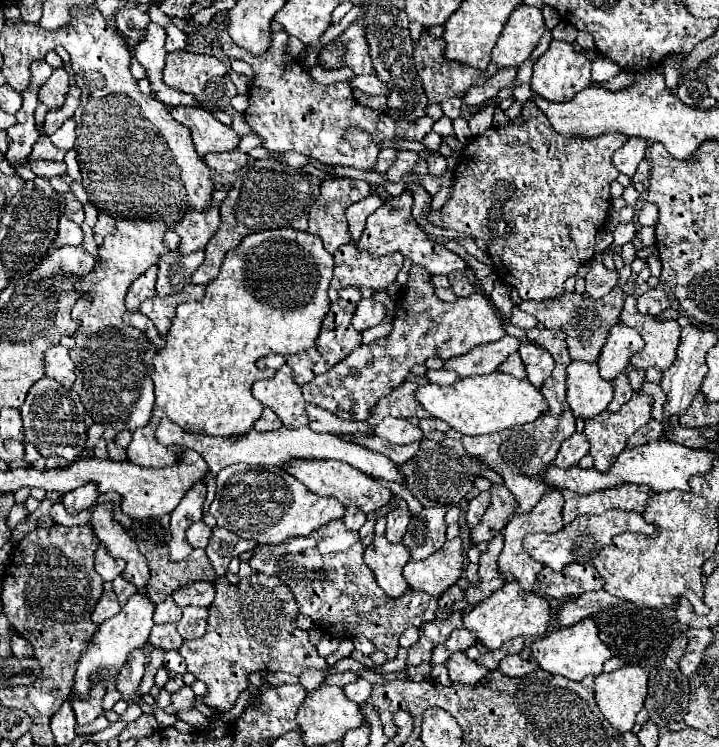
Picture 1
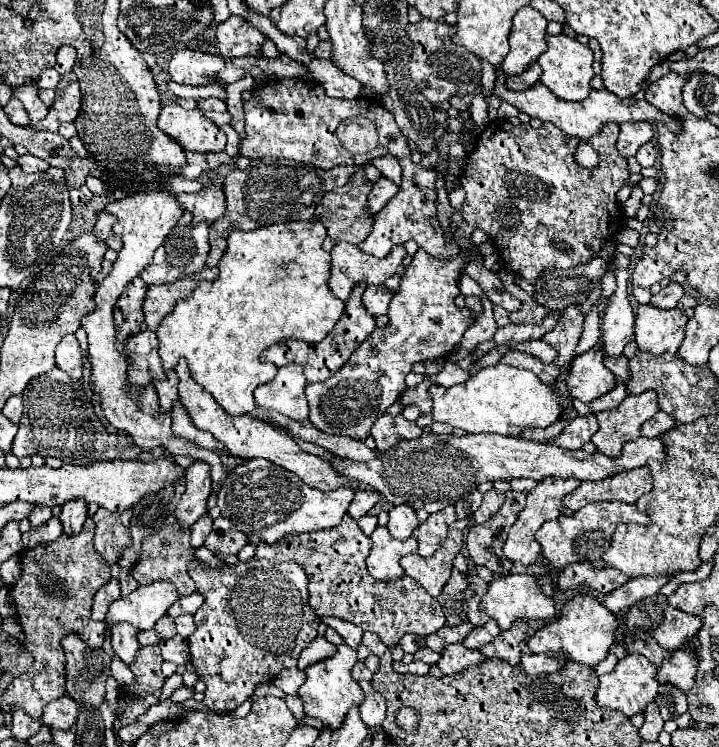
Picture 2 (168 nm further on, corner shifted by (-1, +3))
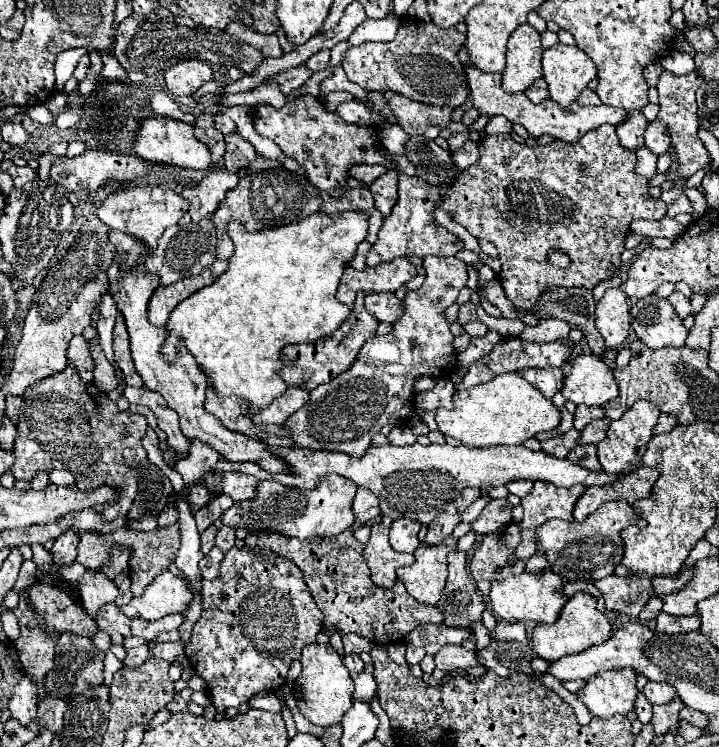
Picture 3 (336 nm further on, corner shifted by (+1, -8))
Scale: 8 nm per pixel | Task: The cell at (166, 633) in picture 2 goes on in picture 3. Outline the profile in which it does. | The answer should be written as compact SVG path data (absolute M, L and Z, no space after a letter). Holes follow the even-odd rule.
M181 640L179 642L159 642L151 648L151 654L155 658L163 658L167 662L173 662L175 656L183 654L183 642Z

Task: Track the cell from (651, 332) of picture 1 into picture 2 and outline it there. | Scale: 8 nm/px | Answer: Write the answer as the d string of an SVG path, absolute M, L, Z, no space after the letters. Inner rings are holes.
M639 305L635 313L635 341L639 349L661 355L665 351L677 353L683 337L687 315L681 309L657 309L653 305Z

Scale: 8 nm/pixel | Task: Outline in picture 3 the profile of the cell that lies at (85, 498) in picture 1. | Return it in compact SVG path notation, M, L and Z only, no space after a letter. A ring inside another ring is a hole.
M67 528L53 544L53 562L55 564L71 564L77 556L77 544L79 544L79 532L73 528Z

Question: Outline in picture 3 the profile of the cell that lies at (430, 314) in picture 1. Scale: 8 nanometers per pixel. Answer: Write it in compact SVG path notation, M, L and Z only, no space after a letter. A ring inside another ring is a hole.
M427 256L423 258L425 268L425 282L419 290L407 292L403 298L403 314L393 322L393 330L385 336L369 338L363 348L359 350L351 368L327 384L317 386L311 390L309 402L295 412L293 420L289 420L287 428L293 434L293 440L301 448L311 450L335 450L345 452L349 456L361 458L369 446L371 438L385 426L385 424L405 424L407 418L413 414L413 384L415 378L429 374L435 378L449 376L457 370L457 352L453 348L453 334L449 330L449 322L445 318L445 310L455 304L459 290L467 284L467 270L459 258L441 258L441 256Z

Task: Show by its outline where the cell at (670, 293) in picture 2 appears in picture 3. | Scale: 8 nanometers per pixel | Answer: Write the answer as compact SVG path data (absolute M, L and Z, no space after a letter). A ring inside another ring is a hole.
M673 292L667 300L671 302L671 306L675 308L675 312L677 312L677 316L679 316L679 318L685 318L685 316L689 316L689 314L691 314L689 298L685 298L681 292Z

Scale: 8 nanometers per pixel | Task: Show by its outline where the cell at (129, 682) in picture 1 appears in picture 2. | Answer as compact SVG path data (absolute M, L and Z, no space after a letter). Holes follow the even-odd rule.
M113 625L111 627L111 645L115 653L121 657L125 665L131 665L135 661L139 641L137 641L137 629L131 625Z

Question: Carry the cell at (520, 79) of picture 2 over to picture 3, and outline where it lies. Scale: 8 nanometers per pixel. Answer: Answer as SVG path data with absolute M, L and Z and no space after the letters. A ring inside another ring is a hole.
M539 78L537 82L533 82L533 86L525 92L525 96L529 96L531 102L541 102L545 98L549 98L549 90L547 90L547 82L543 78Z

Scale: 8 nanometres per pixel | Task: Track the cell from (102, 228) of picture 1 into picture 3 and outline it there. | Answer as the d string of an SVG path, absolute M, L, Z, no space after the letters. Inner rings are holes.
M109 232L109 240L111 244L117 248L117 258L113 260L113 264L107 270L109 276L109 286L111 286L111 294L117 302L117 308L121 310L121 314L125 316L125 324L129 330L129 338L131 338L131 354L133 354L133 362L135 368L139 372L139 376L143 378L143 384L153 390L159 392L161 396L165 396L169 408L173 408L179 414L179 424L181 424L181 432L191 438L191 440L201 440L207 446L215 448L227 462L255 462L261 468L265 468L265 472L273 472L273 474L289 474L289 464L285 460L281 460L277 454L273 454L269 450L267 444L247 438L239 432L231 432L227 430L213 414L209 414L203 408L205 402L205 390L207 390L207 380L205 374L201 372L201 368L197 366L197 362L193 360L193 356L189 356L187 352L181 352L181 356L177 356L177 360L173 364L165 364L161 360L159 348L165 340L165 328L157 328L151 326L147 320L147 302L153 294L153 290L157 288L157 280L155 276L149 276L143 268L143 264L139 264L137 268L133 268L133 272L129 272L129 276L121 276L121 268L135 264L141 256L145 256L145 248L141 248L141 244L137 244L137 240L131 240L131 236L125 236L123 232Z

